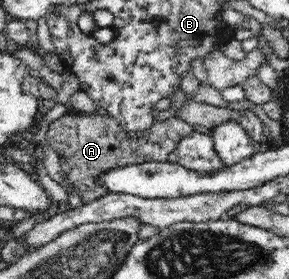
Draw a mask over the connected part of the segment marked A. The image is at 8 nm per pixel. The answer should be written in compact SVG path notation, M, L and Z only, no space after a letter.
M70 110L48 124L45 141L52 150L63 154L62 170L66 178L78 188L83 204L88 204L108 194L104 187L98 185L96 176L114 168L151 161L168 161L170 152L175 152L178 143L194 132L196 127L182 120L179 115L175 115L166 120L156 120L150 128L150 134L146 130L142 138L131 138L130 133L125 131L111 115L102 116L94 112L82 113Z

